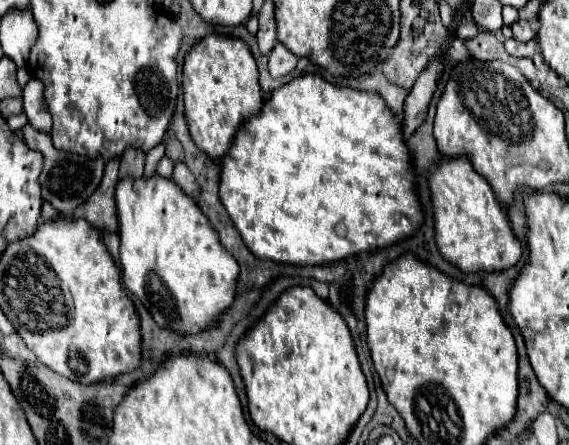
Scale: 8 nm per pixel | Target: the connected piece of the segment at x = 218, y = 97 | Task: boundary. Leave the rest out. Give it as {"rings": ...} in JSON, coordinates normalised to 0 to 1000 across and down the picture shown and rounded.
{"rings":[[[392,76],[360,81],[339,99],[322,139],[322,225],[339,319],[364,351],[388,355],[402,337],[417,283],[462,238],[452,144],[434,99],[424,85]]]}

